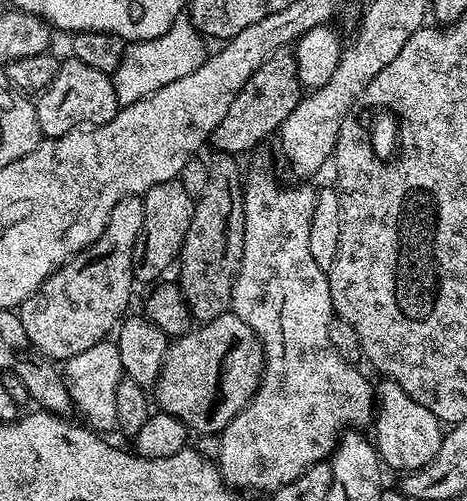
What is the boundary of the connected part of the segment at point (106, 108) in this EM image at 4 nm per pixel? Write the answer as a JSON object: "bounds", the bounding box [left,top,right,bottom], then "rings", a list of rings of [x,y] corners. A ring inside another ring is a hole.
{"bounds":[35,57,122,137],"rings":[[[71,57],[61,62],[54,81],[50,81],[48,88],[39,92],[35,105],[40,134],[44,137],[63,135],[65,131],[71,131],[81,125],[105,123],[116,116],[122,106],[114,93],[110,75],[98,69],[90,69],[90,65],[82,65],[82,61]]]}

